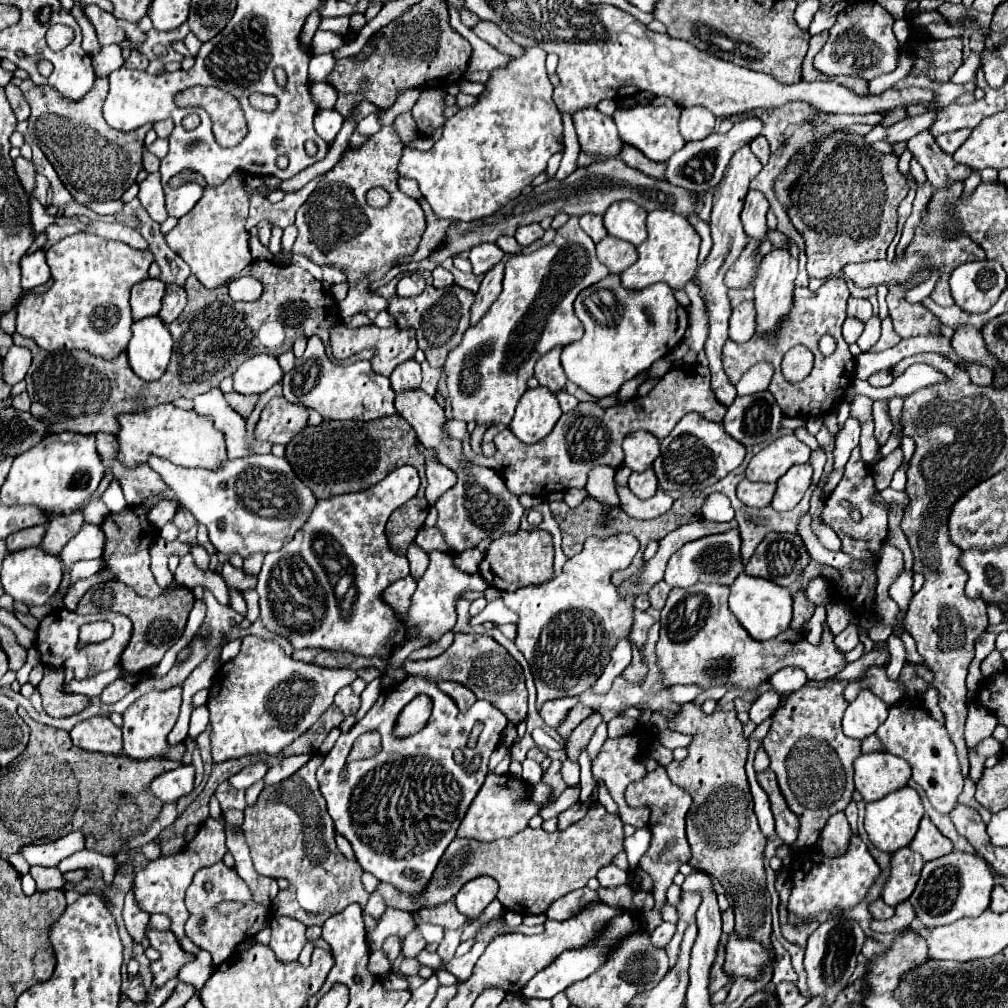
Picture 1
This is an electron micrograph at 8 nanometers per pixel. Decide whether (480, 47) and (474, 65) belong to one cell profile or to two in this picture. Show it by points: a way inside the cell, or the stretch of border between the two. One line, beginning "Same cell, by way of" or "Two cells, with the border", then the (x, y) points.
Same cell, by way of (475, 56)

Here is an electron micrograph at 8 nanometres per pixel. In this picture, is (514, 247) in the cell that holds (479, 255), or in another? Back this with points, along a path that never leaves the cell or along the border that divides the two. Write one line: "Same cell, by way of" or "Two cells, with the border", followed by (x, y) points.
Two cells, with the border (496, 242), (496, 244), (503, 250), (503, 253), (506, 254)

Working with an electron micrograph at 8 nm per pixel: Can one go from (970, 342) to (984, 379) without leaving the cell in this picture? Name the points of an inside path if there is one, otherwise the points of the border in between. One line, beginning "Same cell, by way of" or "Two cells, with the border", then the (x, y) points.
Two cells, with the border (969, 364), (972, 365), (978, 363), (982, 366), (988, 367), (990, 370), (993, 370), (994, 372)

